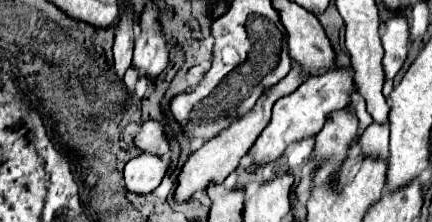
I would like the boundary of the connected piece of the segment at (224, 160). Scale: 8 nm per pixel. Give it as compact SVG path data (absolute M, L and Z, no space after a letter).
M292 64L290 74L288 74L284 80L280 80L274 88L266 90L266 92L260 96L258 104L256 104L242 120L236 120L230 128L226 128L224 132L220 132L220 136L216 136L214 140L206 142L200 150L192 152L190 158L186 160L186 164L182 166L178 178L176 178L174 202L186 202L186 200L190 200L196 192L208 190L210 184L222 184L222 182L226 180L226 176L236 170L240 158L248 152L250 144L258 138L258 132L262 132L262 128L268 124L268 120L270 120L270 110L272 110L274 102L276 102L282 94L290 94L290 92L298 86L298 82L302 82L302 80L304 80L304 76L302 76L300 66L298 66L298 64Z

